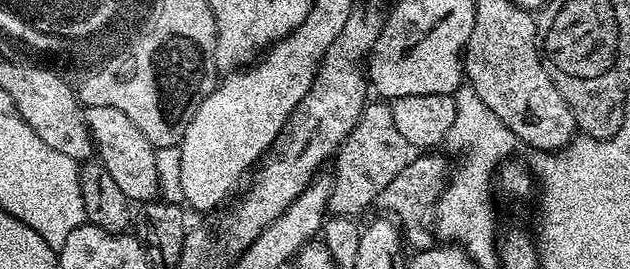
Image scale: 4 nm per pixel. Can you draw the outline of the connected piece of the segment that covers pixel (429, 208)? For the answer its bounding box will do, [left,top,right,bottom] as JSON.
[374,152,449,251]

